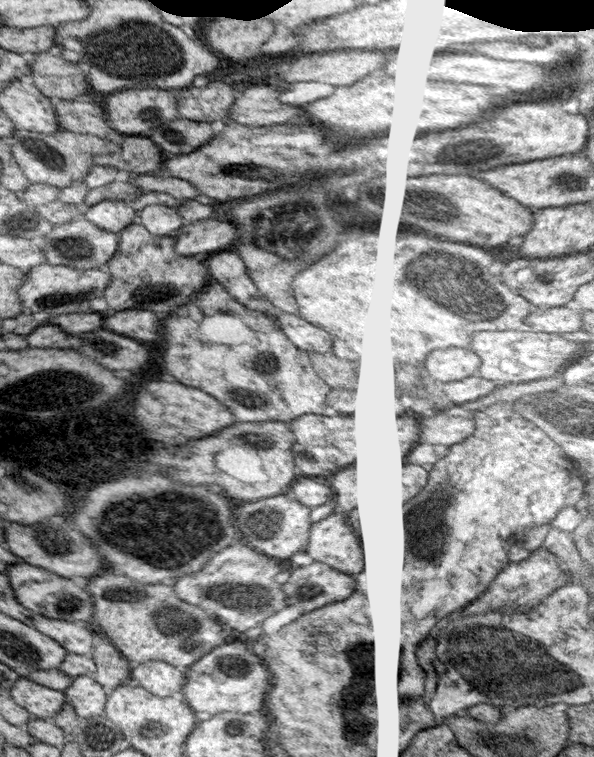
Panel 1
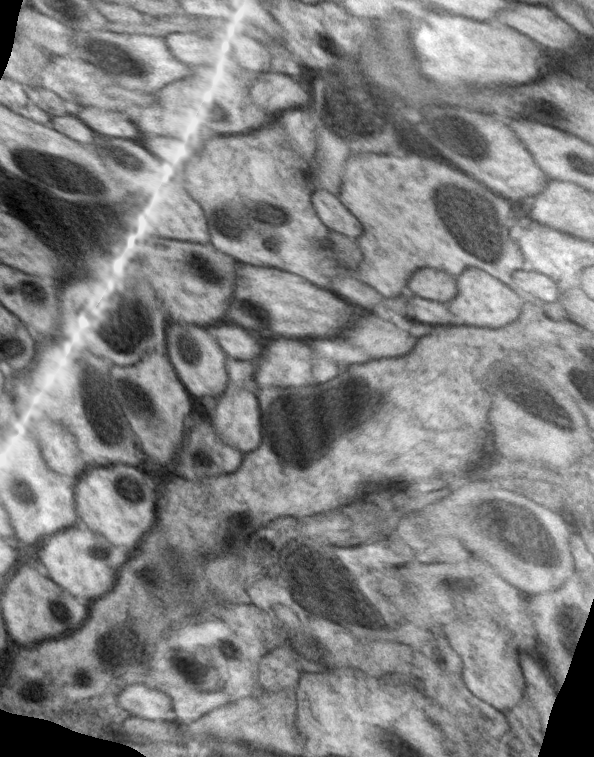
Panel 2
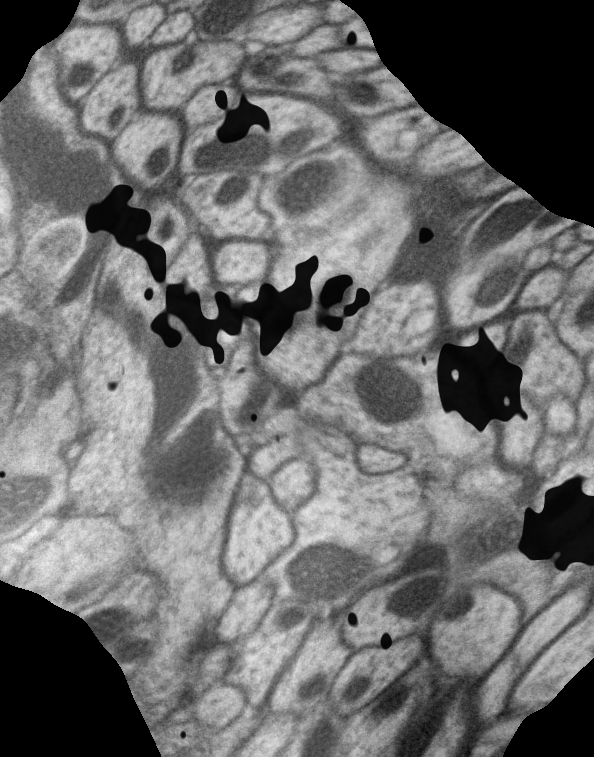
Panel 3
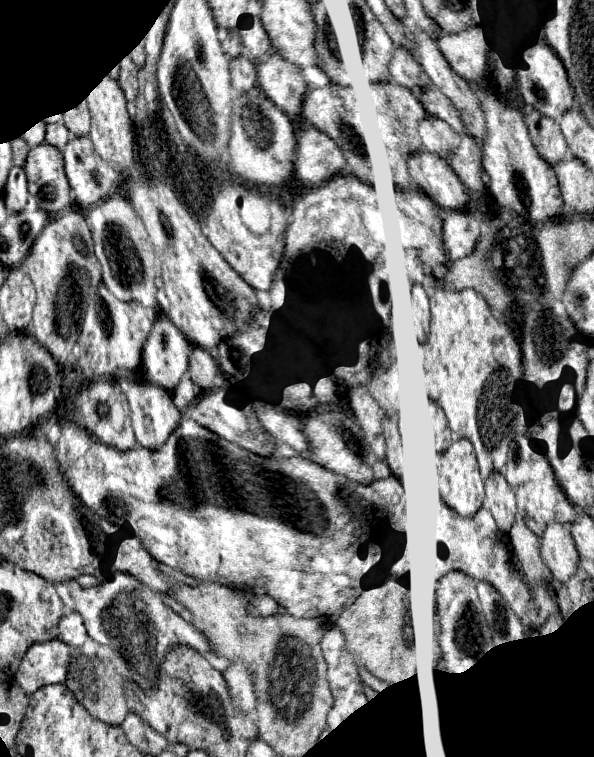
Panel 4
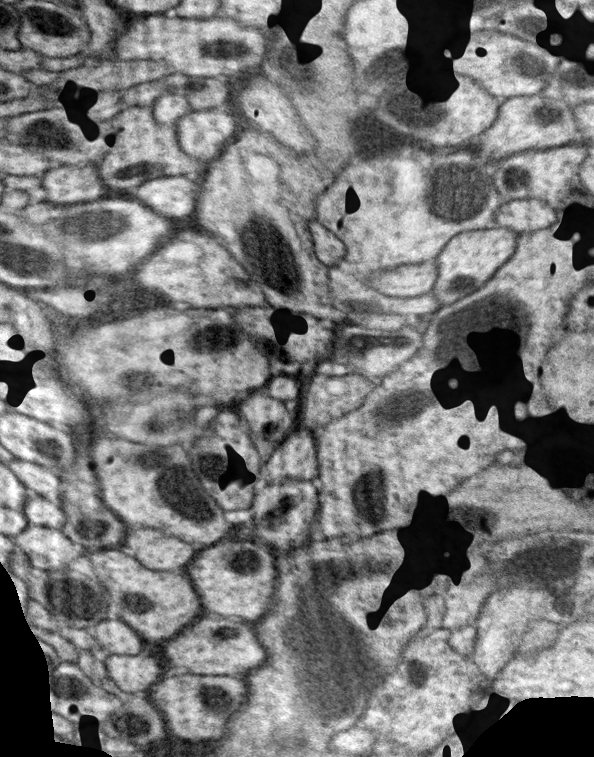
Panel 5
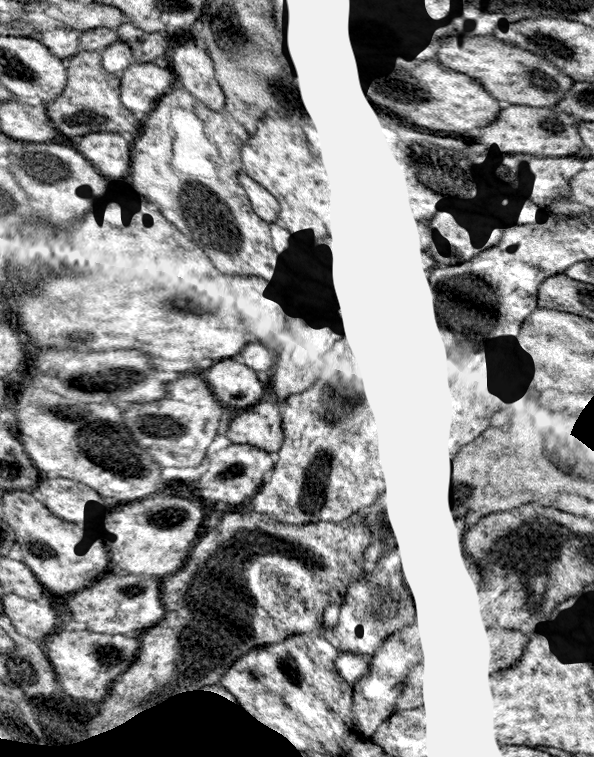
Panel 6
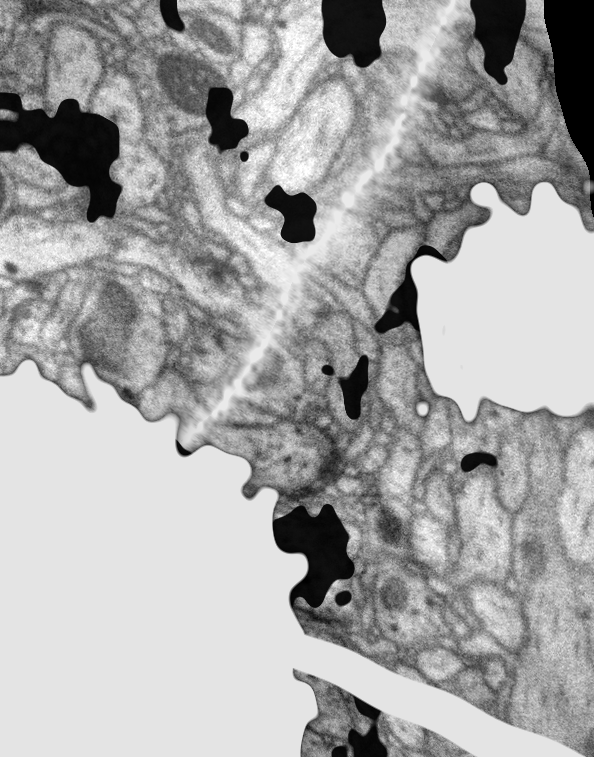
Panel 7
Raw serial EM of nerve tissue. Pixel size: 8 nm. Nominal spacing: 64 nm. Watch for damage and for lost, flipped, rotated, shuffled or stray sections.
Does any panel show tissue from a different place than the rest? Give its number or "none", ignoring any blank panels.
7

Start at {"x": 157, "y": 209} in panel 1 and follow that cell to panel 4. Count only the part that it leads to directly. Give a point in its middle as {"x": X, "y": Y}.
{"x": 437, "y": 137}

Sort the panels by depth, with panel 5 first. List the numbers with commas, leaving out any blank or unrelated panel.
5, 6, 3, 4, 2, 1

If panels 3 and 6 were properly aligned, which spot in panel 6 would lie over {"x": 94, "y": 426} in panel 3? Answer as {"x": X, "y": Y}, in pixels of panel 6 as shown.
{"x": 474, "y": 416}

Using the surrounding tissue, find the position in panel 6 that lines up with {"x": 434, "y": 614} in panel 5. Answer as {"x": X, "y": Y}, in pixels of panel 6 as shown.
{"x": 332, "y": 628}

